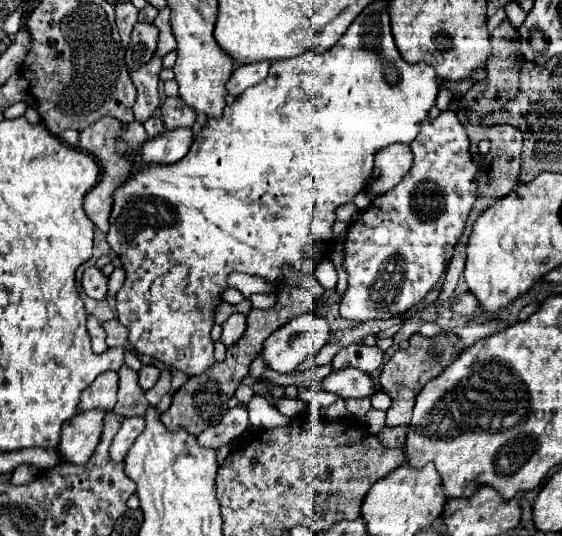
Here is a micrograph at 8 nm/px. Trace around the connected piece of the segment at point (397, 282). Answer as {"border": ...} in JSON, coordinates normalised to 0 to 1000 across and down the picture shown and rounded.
{"border":[[[792,205],[778,220],[756,220],[749,228],[749,246],[731,265],[731,280],[738,291],[731,321],[689,362],[667,366],[660,388],[639,396],[635,410],[621,425],[610,489],[621,507],[621,534],[603,563],[603,582],[617,597],[689,597],[749,563],[795,500],[806,463],[827,429],[831,403],[849,373],[849,306],[835,284],[831,246],[810,209]]]}

